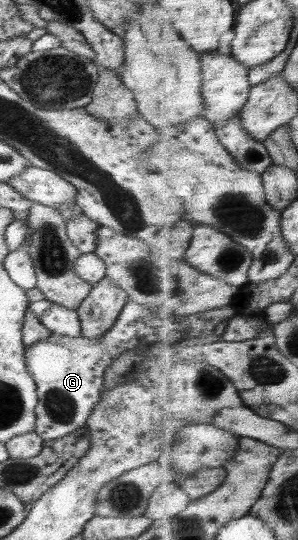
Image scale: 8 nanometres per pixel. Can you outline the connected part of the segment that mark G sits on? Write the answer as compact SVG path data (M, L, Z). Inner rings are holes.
M128 300L111 330L99 338L51 333L34 345L25 346L25 364L35 381L38 396L34 431L43 440L53 440L85 428L94 406L100 402L103 375L111 361L125 351L146 349L155 343L181 346L189 342L192 336L190 320L189 316L175 314L173 308L166 311L157 304L144 306Z

